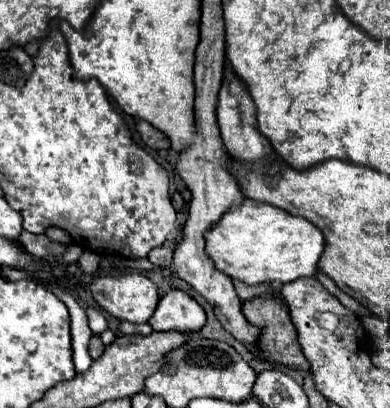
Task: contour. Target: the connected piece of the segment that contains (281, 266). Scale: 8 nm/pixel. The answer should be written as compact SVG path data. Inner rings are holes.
M245 200L245 204L241 204L241 208L233 208L233 212L227 212L217 222L217 228L209 230L205 252L209 252L209 256L215 260L217 268L221 268L221 272L225 272L233 280L241 280L245 284L263 284L263 282L265 284L273 284L273 282L287 284L297 278L315 276L317 262L323 254L323 248L325 248L323 232L317 226L313 226L309 220L297 218L271 204Z

